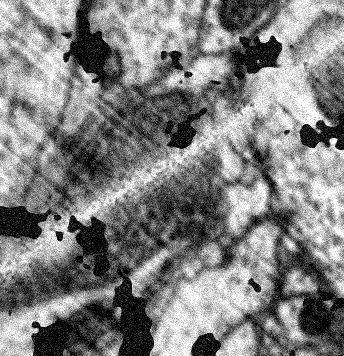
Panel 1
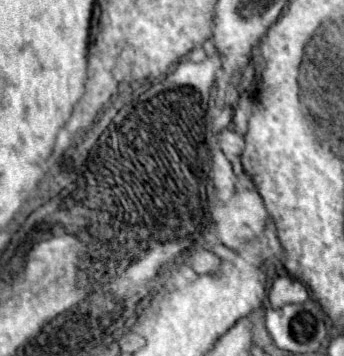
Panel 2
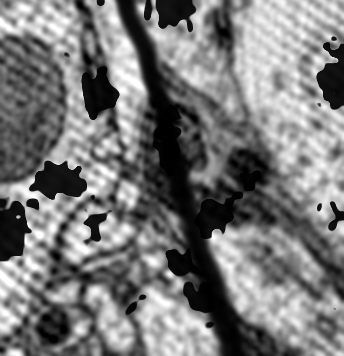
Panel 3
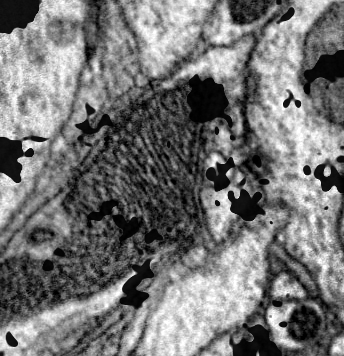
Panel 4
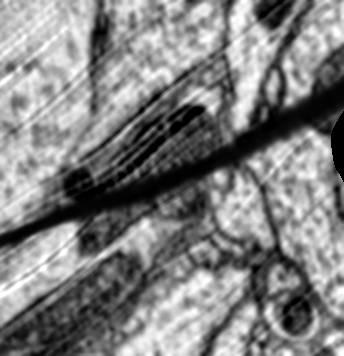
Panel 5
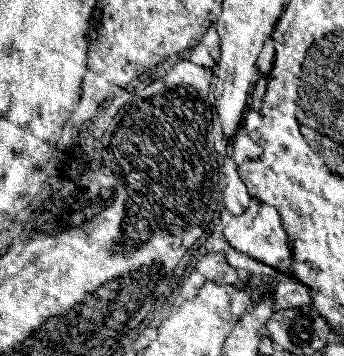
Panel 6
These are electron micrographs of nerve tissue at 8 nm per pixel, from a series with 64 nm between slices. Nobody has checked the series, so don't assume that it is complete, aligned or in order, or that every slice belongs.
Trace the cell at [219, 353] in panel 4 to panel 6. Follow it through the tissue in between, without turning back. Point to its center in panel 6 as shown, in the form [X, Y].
[242, 349]

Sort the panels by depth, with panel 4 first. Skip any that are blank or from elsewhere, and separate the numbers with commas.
4, 1, 2, 5, 6, 3

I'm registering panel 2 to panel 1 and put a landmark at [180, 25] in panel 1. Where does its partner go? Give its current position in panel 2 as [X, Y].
[192, 19]

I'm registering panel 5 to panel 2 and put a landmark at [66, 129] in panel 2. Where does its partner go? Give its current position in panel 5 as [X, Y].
[76, 153]

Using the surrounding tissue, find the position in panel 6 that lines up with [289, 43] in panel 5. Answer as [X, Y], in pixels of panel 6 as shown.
[280, 21]

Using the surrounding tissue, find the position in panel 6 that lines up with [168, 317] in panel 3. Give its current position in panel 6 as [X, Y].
[203, 325]

